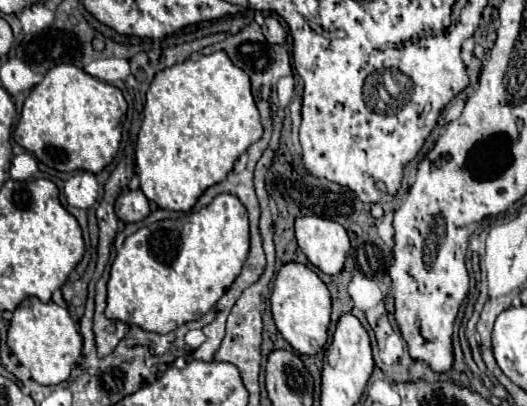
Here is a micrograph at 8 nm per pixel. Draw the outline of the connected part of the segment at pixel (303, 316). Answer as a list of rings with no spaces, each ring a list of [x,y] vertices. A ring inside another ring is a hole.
[[[287,262],[281,266],[271,290],[271,314],[277,330],[299,354],[317,354],[323,350],[331,316],[331,296],[323,280],[311,268],[299,262]]]

